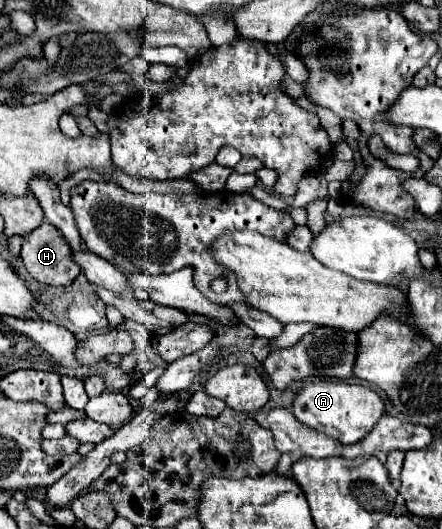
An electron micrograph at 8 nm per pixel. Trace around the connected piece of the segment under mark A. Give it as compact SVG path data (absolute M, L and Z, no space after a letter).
M309 381L297 389L293 399L293 415L303 425L327 433L345 445L353 445L359 439L363 439L375 427L375 423L383 413L385 413L385 405L381 395L359 383Z

